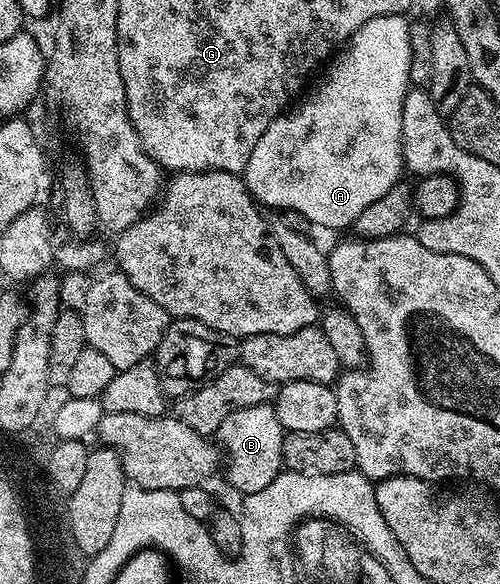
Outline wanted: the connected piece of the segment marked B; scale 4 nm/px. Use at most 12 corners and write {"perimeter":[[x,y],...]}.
{"perimeter":[[271,403],[221,421],[217,446],[240,496],[284,470]]}

